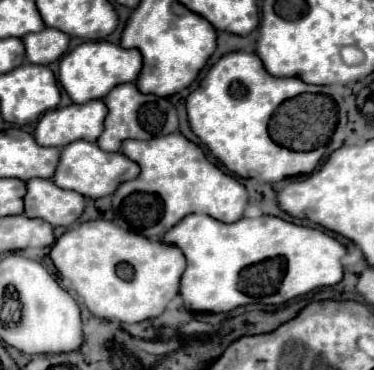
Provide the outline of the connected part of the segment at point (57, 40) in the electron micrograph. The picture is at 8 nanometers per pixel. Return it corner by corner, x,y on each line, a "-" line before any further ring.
46,27
38,33
26,35
24,45
26,45
26,59
30,63
50,65
66,53
66,49
70,45
70,37
60,29

